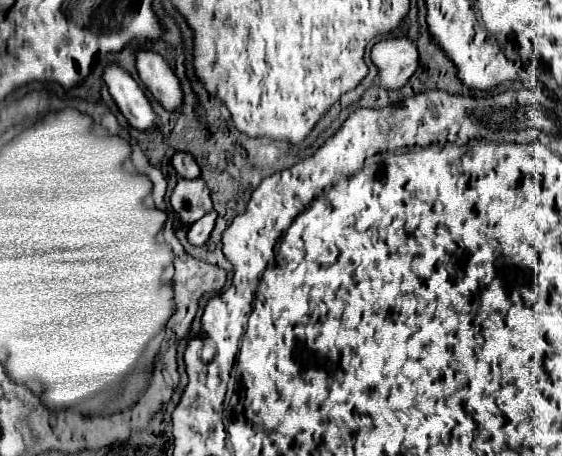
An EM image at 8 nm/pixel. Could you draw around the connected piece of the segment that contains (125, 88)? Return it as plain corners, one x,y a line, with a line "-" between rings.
108,65
104,69
104,83
116,101
120,113
128,119
128,123
138,131
156,129
158,115
152,111
152,105
138,83
118,65

